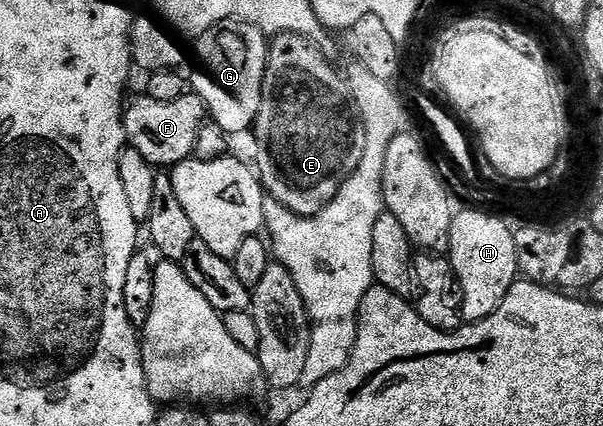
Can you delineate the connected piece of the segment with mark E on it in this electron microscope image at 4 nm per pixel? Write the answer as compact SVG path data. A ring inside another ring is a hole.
M277 33L268 42L268 66L262 79L262 107L258 107L256 133L256 165L260 183L267 196L300 217L313 217L338 195L342 183L362 160L366 135L353 100L346 92L346 81L332 66L324 52L305 37L293 33Z

